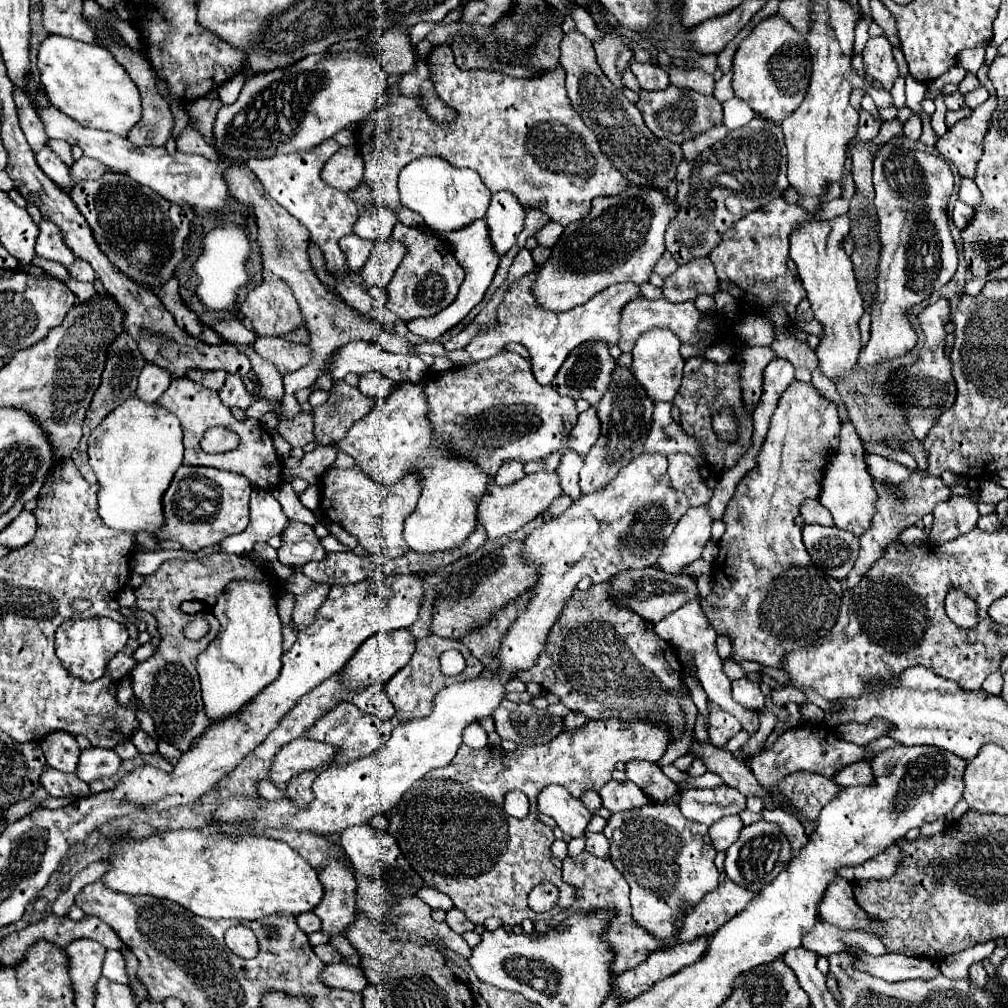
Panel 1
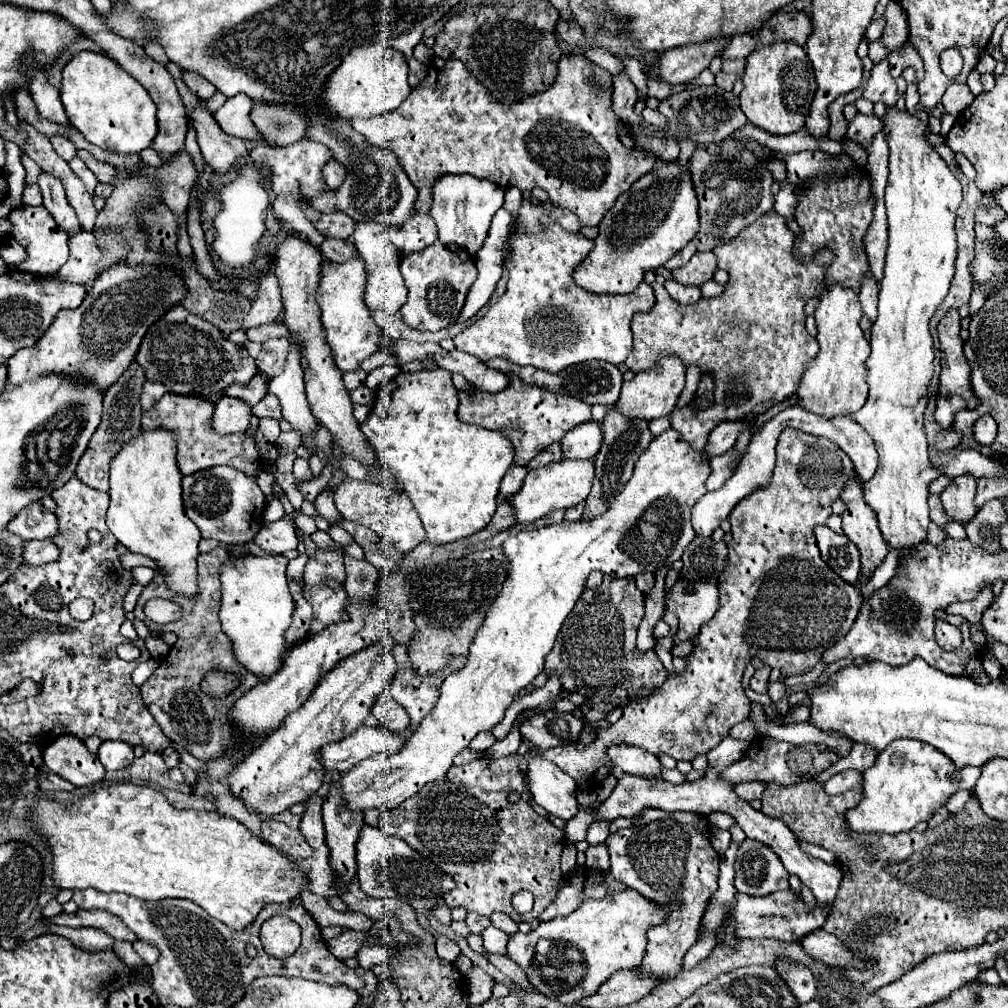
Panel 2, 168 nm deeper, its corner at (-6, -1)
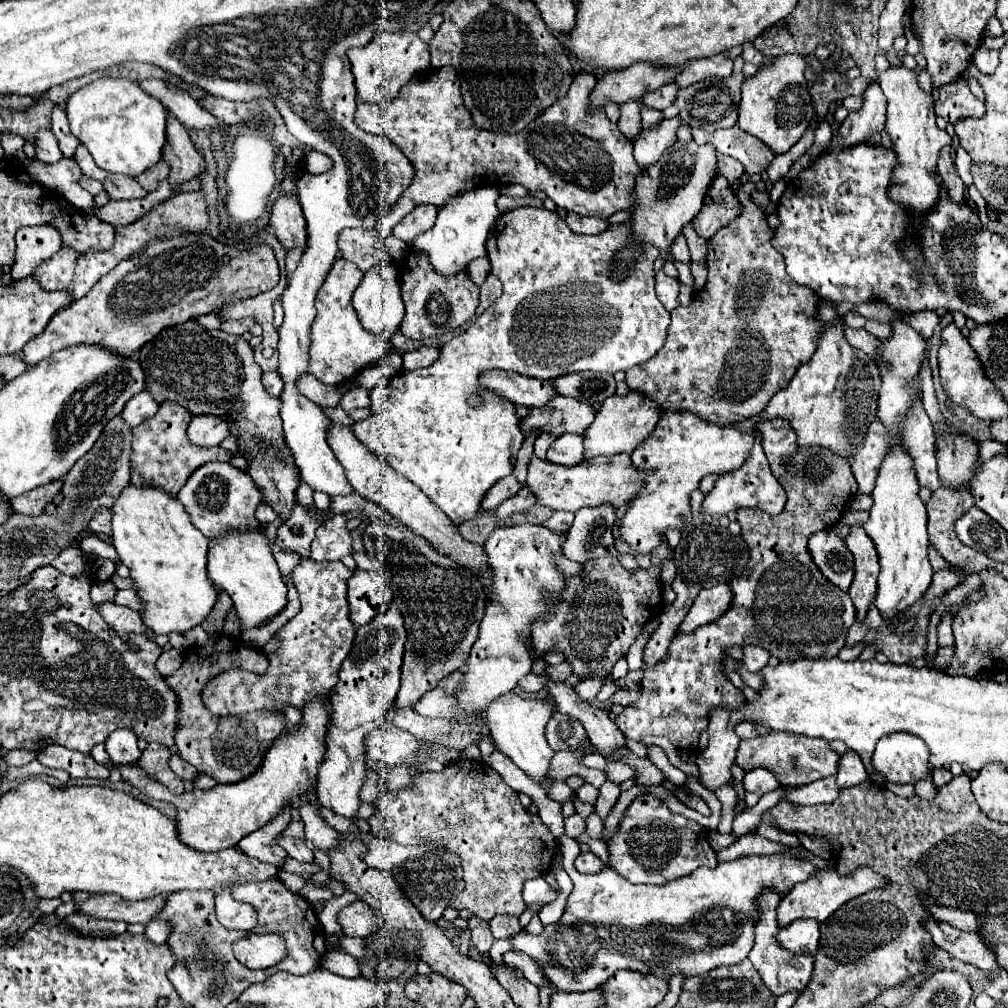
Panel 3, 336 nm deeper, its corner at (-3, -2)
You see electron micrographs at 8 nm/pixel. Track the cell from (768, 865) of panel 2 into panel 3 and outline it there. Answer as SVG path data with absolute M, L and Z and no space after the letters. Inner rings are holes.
M762 889L762 893L756 897L756 905L758 905L758 913L760 913L760 919L758 923L754 925L754 947L748 955L748 959L754 963L756 971L760 973L762 981L768 985L768 989L772 989L772 993L776 995L784 995L788 991L794 991L794 993L802 993L806 987L808 987L808 981L812 977L812 967L814 967L814 957L798 957L794 955L792 951L784 949L776 935L778 935L778 925L776 925L776 905L780 903L782 895L774 889Z

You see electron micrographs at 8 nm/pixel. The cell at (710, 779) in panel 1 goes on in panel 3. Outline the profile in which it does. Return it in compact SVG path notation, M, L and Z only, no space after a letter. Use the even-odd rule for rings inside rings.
M770 731L768 735L758 735L754 739L740 741L736 763L744 771L752 771L756 767L768 769L776 775L780 785L804 785L804 783L812 783L816 779L834 775L838 767L838 753L834 753L824 739Z

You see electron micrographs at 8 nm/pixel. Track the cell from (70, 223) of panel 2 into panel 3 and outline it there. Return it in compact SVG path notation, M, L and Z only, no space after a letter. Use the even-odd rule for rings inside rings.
M48 129L48 133L44 133L44 137L40 137L40 141L36 141L36 159L46 165L58 163L62 159L62 153L56 145L56 137L52 135L50 129Z

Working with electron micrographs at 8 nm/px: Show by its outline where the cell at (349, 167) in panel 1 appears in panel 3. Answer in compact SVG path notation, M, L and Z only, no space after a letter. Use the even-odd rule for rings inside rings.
M310 151L308 157L304 157L304 169L308 173L324 173L332 169L332 159L328 155L322 155L318 151Z

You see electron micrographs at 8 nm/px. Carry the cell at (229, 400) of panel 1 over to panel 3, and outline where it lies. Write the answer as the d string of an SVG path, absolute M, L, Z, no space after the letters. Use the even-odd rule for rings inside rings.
M200 415L192 417L188 425L188 437L198 447L216 447L228 435L230 423L222 417L214 415Z

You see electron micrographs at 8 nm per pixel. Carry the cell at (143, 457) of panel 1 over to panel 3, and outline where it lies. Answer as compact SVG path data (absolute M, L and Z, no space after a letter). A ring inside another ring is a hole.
M128 483L112 507L112 545L116 547L120 561L130 567L130 577L136 581L136 595L144 603L144 625L154 633L184 633L190 627L200 625L216 601L216 587L206 575L206 555L210 541L192 525L190 515L180 501L158 487L136 487Z

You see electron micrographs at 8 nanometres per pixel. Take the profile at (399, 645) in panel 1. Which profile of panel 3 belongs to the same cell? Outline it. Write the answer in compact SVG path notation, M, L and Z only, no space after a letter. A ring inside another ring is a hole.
M314 697L300 711L302 711L302 723L286 729L286 733L276 737L268 747L260 767L252 773L252 777L246 777L244 781L226 785L218 783L208 791L192 789L190 793L184 795L172 795L168 793L168 789L158 785L158 781L144 777L144 773L140 773L140 769L136 769L134 763L122 769L122 779L130 781L134 787L142 789L154 799L174 803L178 807L176 821L180 839L192 849L220 851L226 847L236 847L242 837L268 825L276 815L280 815L280 811L288 803L294 803L300 795L312 791L316 785L318 767L324 761L326 753L326 735L330 727L332 705L328 699Z

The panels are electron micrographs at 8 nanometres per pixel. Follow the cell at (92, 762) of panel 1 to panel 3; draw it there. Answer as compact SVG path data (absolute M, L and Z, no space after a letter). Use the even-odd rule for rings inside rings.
M118 729L106 739L106 753L110 755L110 781L120 781L120 765L128 765L138 761L140 749L138 739L128 729Z

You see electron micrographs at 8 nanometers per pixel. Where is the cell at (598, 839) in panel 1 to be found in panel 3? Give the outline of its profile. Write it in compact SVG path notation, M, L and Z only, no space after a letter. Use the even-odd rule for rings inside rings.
M588 851L588 853L578 855L576 869L580 873L600 873L604 869L604 863L600 861L600 857L596 857L592 851Z

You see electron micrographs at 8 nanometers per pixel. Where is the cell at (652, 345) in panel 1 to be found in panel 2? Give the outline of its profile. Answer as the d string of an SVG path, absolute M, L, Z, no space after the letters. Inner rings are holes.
M665 354L663 360L659 360L659 368L639 372L639 374L635 374L635 378L631 382L623 382L621 396L615 402L615 408L619 408L619 412L623 412L623 416L627 416L627 418L643 418L643 420L651 422L655 418L661 418L661 416L667 416L673 412L683 388L685 388L685 368L683 368L681 360Z

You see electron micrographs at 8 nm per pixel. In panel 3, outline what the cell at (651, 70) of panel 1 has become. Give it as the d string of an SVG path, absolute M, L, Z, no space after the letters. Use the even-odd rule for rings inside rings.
M670 83L670 85L664 85L652 93L646 93L642 97L642 101L648 105L648 107L654 107L654 109L664 109L668 105L672 105L672 101L676 99L676 93L678 93L678 85L676 83Z

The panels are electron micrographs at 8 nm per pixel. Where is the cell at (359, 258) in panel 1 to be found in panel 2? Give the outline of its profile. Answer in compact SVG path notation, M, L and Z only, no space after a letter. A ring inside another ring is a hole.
M361 256L345 264L335 264L331 260L323 260L321 266L321 280L317 292L317 304L321 308L321 324L325 328L325 338L331 348L335 366L341 372L353 372L361 366L365 358L375 354L381 348L387 348L393 354L393 344L387 346L383 330L375 324L367 306L363 302L363 288L365 288L365 262Z

